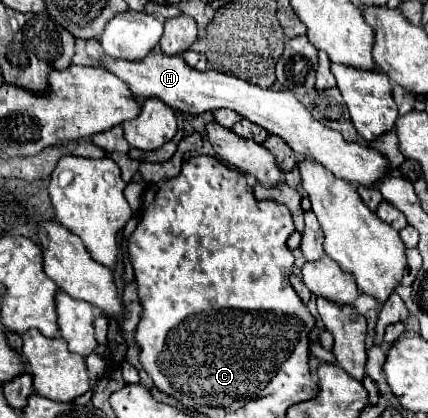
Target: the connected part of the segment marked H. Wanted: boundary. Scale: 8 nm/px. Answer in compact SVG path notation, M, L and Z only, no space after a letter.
M89 39L85 45L85 53L89 59L99 61L107 71L123 79L137 99L157 97L163 103L167 103L171 109L191 113L191 115L215 111L223 107L231 109L239 113L241 117L249 119L251 123L261 125L271 135L283 137L285 143L289 143L295 153L315 159L317 163L327 167L331 173L351 183L373 187L375 181L379 181L383 175L389 173L387 159L379 155L379 151L373 151L359 143L347 143L339 131L333 131L325 127L323 123L315 121L311 113L299 103L299 99L291 91L263 89L259 85L247 83L239 77L225 75L215 69L195 71L181 57L163 55L161 51L151 51L141 61L135 61L135 63L131 63L129 59L107 59L103 55L103 47L99 47L99 39Z

